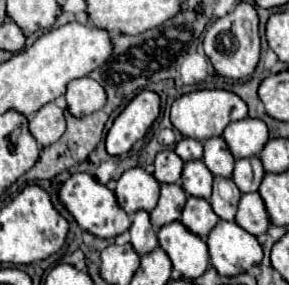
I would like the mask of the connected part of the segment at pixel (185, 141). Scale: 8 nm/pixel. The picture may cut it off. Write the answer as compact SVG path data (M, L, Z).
M181 138L175 146L175 152L185 160L199 160L203 158L203 142L197 138Z

